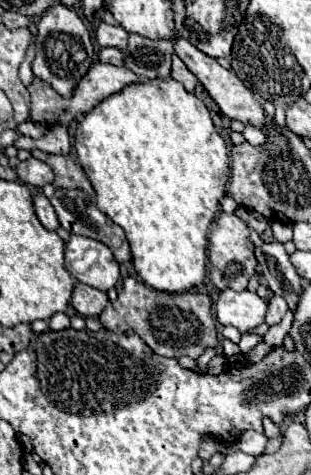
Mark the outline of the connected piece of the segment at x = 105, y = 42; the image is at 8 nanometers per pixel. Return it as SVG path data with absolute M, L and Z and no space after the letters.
M101 23L95 31L95 37L97 37L97 43L101 47L115 47L115 49L121 49L125 51L127 47L127 31L123 27L113 27L113 25L107 25L107 23Z

